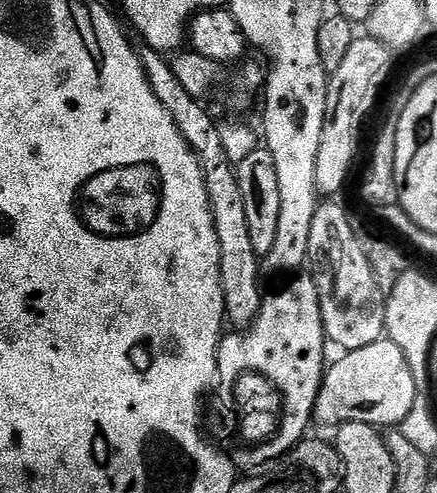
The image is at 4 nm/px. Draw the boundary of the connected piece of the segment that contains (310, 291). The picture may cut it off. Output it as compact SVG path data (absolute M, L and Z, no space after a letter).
M312 273L301 274L286 290L278 294L266 293L252 327L241 333L229 333L222 337L217 352L220 384L233 387L241 374L257 373L263 375L281 396L280 421L276 433L268 441L254 445L250 454L236 455L235 458L238 467L261 468L276 462L287 451L294 450L310 433L309 421L312 423L315 418L313 409L321 391L321 379L327 369L327 339L321 319L316 277Z

